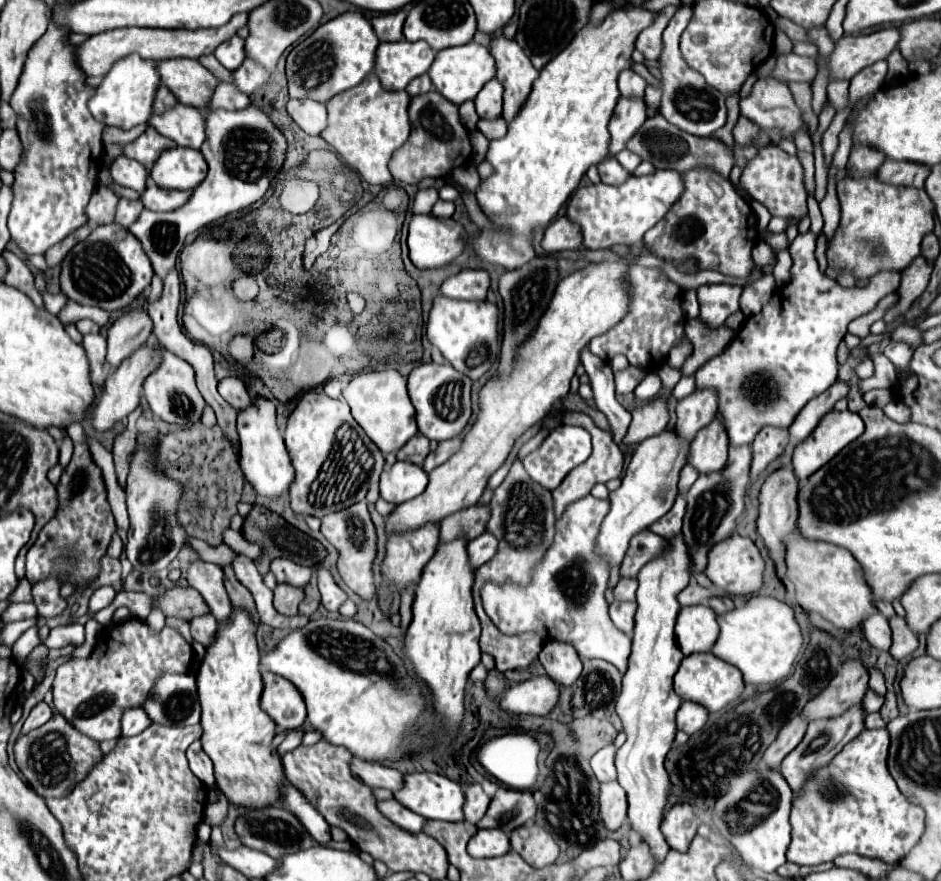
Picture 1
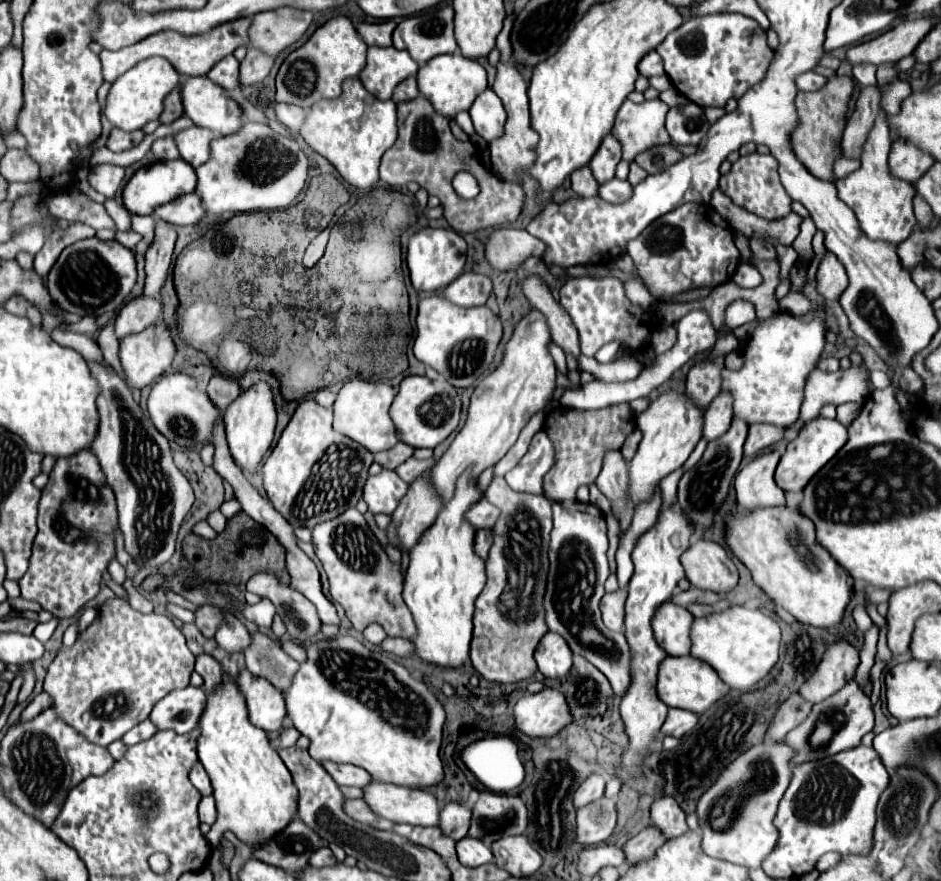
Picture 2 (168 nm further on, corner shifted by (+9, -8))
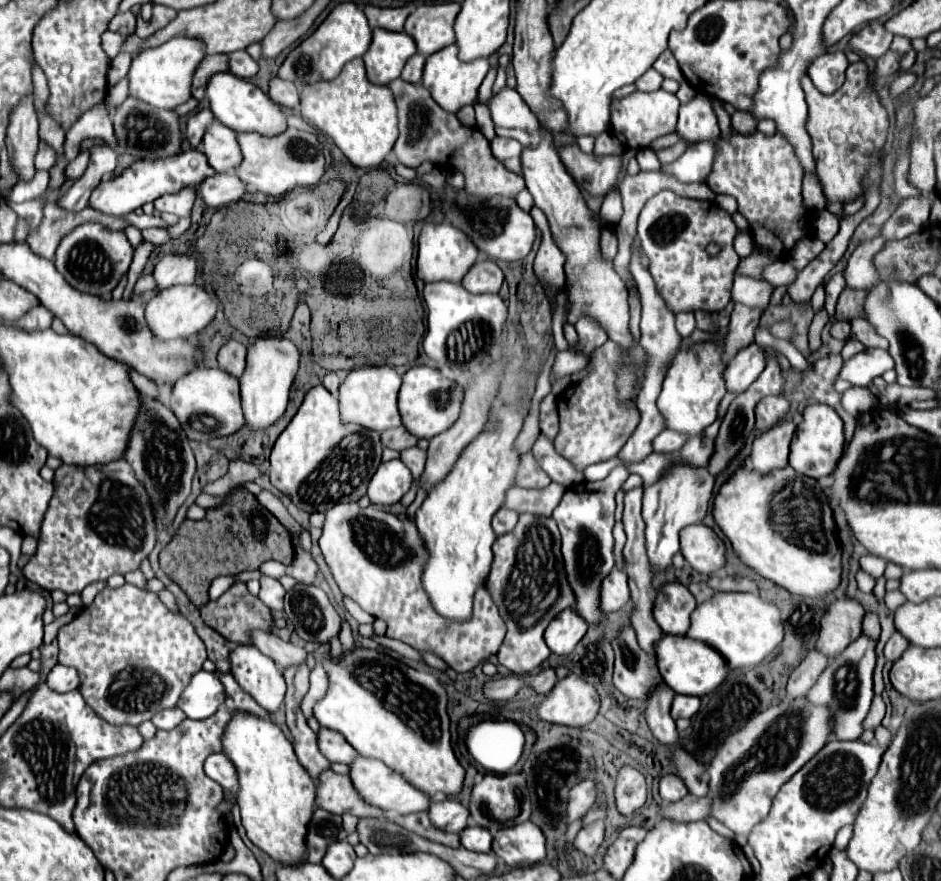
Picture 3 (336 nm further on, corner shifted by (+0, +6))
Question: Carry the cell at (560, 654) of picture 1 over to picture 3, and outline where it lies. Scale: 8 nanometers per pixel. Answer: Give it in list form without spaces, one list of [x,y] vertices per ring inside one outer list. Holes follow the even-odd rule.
[[[564,609],[546,629],[544,639],[552,653],[556,655],[570,655],[580,639],[584,637],[588,625],[580,621],[574,609]]]

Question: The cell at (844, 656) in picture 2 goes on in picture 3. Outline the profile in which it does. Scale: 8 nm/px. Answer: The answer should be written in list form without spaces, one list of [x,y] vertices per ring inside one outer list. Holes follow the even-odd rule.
[[[852,599],[834,601],[822,617],[816,649],[828,659],[836,659],[850,643],[862,635],[864,609]]]

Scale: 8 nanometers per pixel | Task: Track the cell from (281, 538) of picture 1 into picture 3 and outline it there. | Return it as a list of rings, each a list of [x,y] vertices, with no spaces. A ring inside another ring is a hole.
[[[236,491],[222,507],[208,509],[206,519],[198,523],[186,523],[168,547],[160,553],[162,571],[182,587],[190,601],[202,607],[208,601],[208,587],[212,579],[220,575],[234,575],[240,571],[258,569],[268,559],[290,565],[294,547],[288,529],[264,509],[256,497],[248,491]]]

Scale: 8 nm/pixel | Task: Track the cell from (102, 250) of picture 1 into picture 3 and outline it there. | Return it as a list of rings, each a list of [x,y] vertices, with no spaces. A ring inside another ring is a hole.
[[[86,223],[70,231],[62,239],[54,255],[54,265],[74,289],[108,299],[108,295],[114,291],[120,279],[128,273],[132,255],[134,255],[134,247],[122,231],[110,231],[104,225]]]

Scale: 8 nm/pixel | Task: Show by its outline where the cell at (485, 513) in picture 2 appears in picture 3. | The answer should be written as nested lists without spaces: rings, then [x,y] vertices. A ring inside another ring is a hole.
[[[550,483],[546,489],[522,489],[512,487],[506,491],[504,507],[514,509],[518,513],[542,513],[550,515],[558,501],[562,499],[566,487],[560,483]]]

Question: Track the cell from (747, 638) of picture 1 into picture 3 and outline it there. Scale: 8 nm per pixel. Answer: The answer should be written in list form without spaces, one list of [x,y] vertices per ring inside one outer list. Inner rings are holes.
[[[716,593],[710,601],[700,603],[692,613],[688,637],[718,649],[730,669],[742,669],[760,665],[780,645],[784,639],[784,625],[780,609],[754,593]]]

